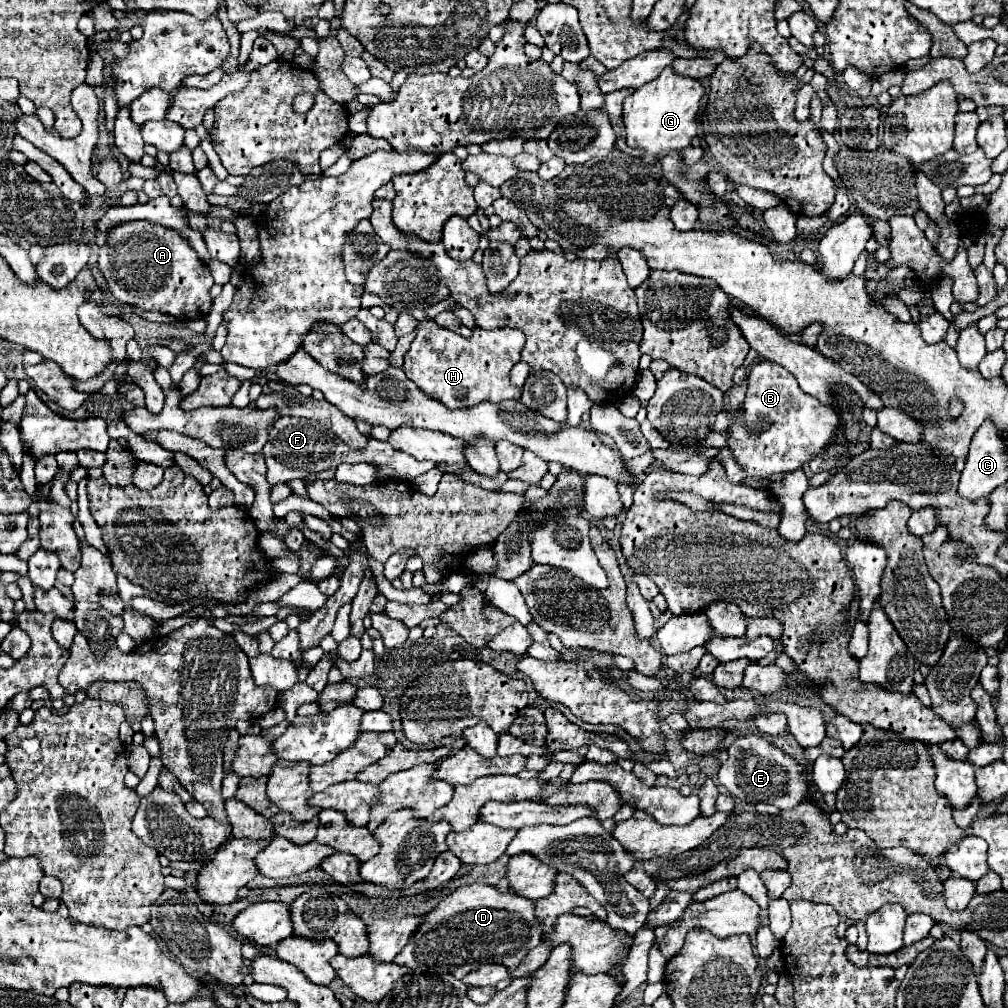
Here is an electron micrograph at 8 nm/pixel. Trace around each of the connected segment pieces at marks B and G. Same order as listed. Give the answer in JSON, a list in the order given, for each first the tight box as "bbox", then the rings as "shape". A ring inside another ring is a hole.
[{"bbox":[727,360,839,484],"shape":[[[763,360],[755,364],[747,382],[749,386],[741,406],[743,416],[729,424],[727,448],[733,450],[747,476],[769,484],[769,474],[803,468],[805,462],[823,450],[839,428],[839,414],[833,406],[825,406],[813,396],[805,394],[797,380],[775,362]]]},{"bbox":[623,66,705,158],"shape":[[[667,66],[653,82],[637,88],[631,96],[625,98],[623,102],[623,122],[625,122],[625,132],[627,132],[627,144],[633,148],[643,148],[647,154],[655,154],[657,158],[665,156],[669,150],[683,150],[691,146],[691,138],[697,136],[697,110],[699,102],[705,94],[705,88],[701,80],[681,76],[673,70],[673,66]]]}]

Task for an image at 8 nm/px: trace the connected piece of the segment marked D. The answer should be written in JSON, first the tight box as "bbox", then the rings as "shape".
{"bbox":[395,884,543,970],"shape":[[[465,884],[457,888],[453,894],[445,896],[427,916],[421,918],[421,924],[413,932],[409,944],[395,956],[395,964],[407,966],[409,970],[415,970],[419,966],[479,966],[479,964],[501,964],[509,970],[517,968],[525,954],[533,950],[541,936],[543,928],[535,920],[533,914],[535,902],[527,900],[523,896],[515,896],[515,892],[499,892],[495,886],[487,884]]]}

